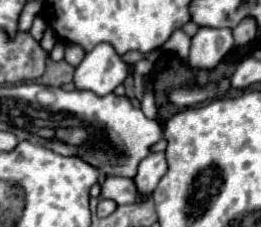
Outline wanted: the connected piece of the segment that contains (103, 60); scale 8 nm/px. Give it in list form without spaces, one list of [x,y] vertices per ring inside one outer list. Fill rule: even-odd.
[[[100,43],[94,51],[86,53],[84,61],[76,67],[74,85],[78,91],[92,91],[98,97],[112,93],[128,75],[128,65],[108,43]]]

